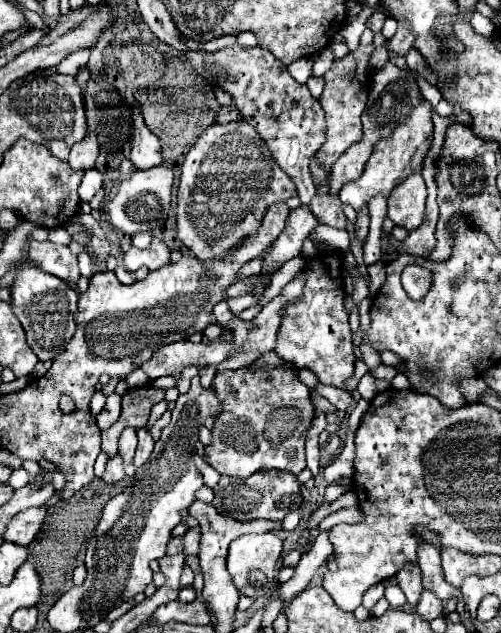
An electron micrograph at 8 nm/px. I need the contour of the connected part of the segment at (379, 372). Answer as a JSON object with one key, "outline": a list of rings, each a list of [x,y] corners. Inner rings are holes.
{"outline":[[[377,365],[377,367],[373,367],[373,369],[369,369],[369,373],[375,377],[375,379],[385,379],[385,381],[391,381],[395,375],[397,375],[397,371],[393,369],[393,367],[387,367],[387,365]]]}

